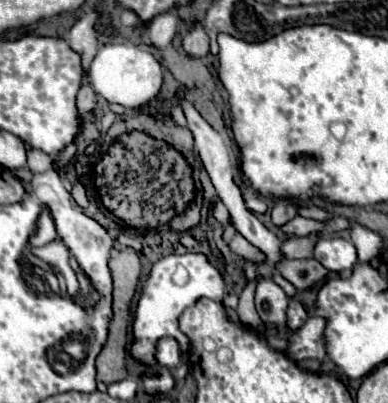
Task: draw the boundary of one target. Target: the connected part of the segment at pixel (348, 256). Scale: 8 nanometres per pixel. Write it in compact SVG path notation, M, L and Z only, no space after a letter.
M321 237L315 245L315 259L329 271L343 273L357 263L357 249L343 237Z

